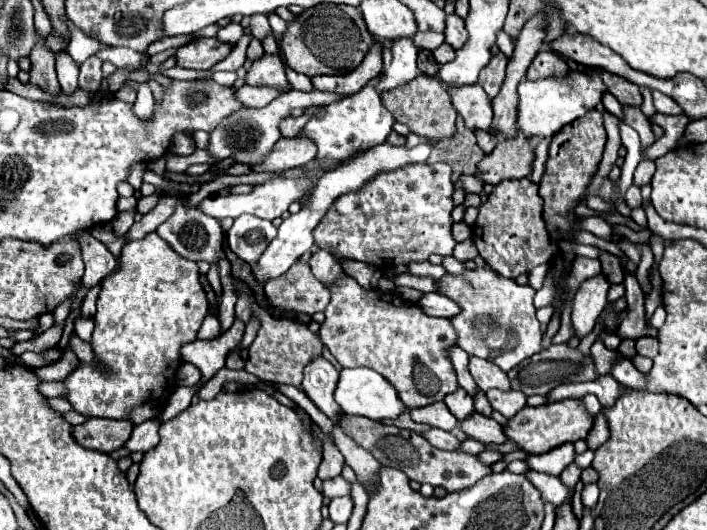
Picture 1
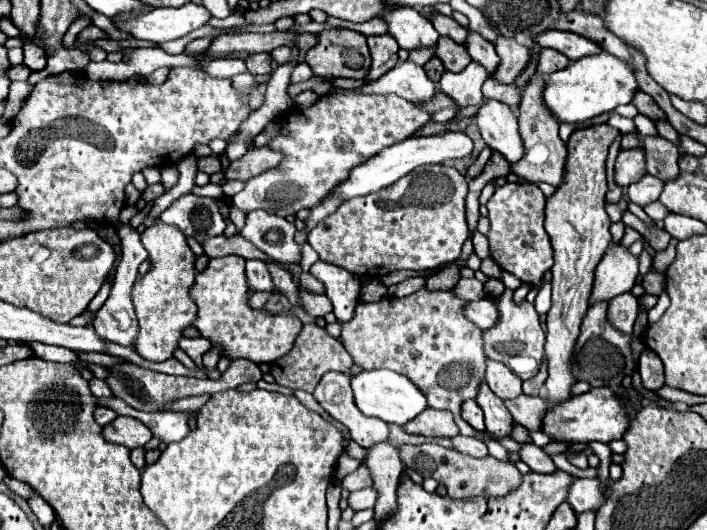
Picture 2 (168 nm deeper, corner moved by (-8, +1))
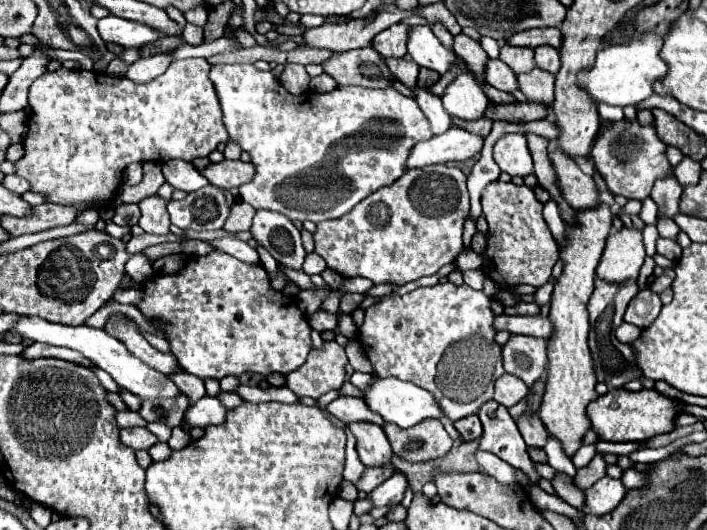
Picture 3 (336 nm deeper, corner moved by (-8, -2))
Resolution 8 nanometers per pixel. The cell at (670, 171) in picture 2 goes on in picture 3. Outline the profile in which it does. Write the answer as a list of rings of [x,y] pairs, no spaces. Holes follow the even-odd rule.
[[[672,174],[672,176],[666,176],[664,180],[656,180],[650,196],[658,204],[658,214],[672,218],[674,214],[678,214],[680,194],[682,194],[682,186]]]

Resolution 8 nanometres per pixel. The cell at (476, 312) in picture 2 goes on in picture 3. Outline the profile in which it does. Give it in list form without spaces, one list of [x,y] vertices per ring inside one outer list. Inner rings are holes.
[[[500,314],[494,316],[494,328],[498,330],[508,330],[510,334],[528,334],[528,336],[540,336],[540,338],[550,338],[552,336],[552,324],[548,316],[508,316]]]

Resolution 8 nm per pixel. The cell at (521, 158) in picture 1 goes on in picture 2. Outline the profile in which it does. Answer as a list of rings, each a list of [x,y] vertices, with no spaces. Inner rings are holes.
[[[534,73],[528,85],[522,89],[522,101],[518,105],[518,123],[520,123],[520,135],[524,141],[524,157],[516,165],[512,165],[512,173],[524,177],[530,183],[544,181],[554,187],[560,187],[564,179],[568,149],[566,149],[566,143],[558,137],[558,121],[554,113],[544,103],[544,97],[542,97],[544,83],[546,83],[546,77],[542,77],[540,73]]]

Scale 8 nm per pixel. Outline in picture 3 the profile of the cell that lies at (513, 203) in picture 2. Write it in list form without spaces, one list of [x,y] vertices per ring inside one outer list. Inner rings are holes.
[[[490,182],[482,192],[482,210],[488,220],[488,246],[482,254],[482,270],[500,288],[512,288],[516,284],[530,284],[540,288],[552,274],[552,266],[558,262],[558,244],[542,218],[542,202],[534,196],[528,186],[516,186],[512,182]]]

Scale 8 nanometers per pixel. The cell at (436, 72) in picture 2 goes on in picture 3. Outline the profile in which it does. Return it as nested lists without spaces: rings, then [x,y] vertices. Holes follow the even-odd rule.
[[[422,68],[420,70],[420,76],[418,76],[418,86],[420,88],[432,88],[438,80],[440,80],[440,74],[438,72],[432,72],[432,70]]]

